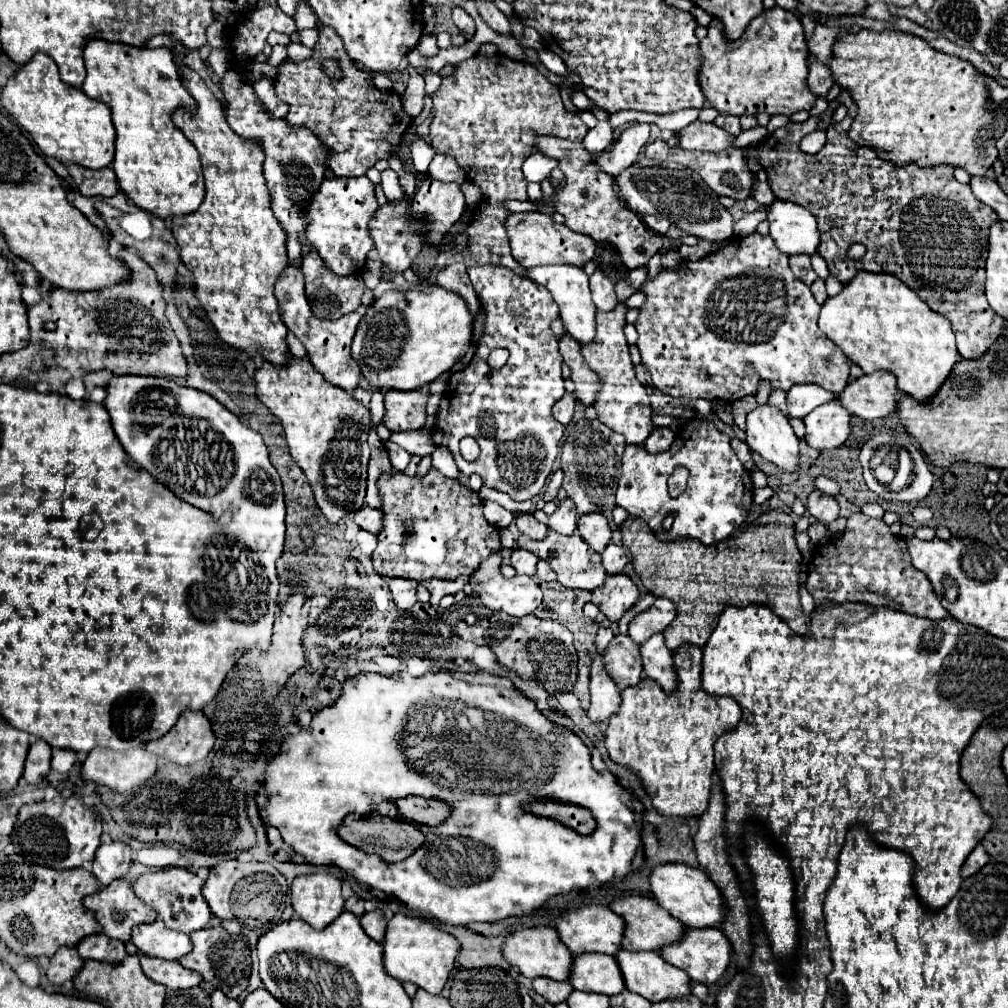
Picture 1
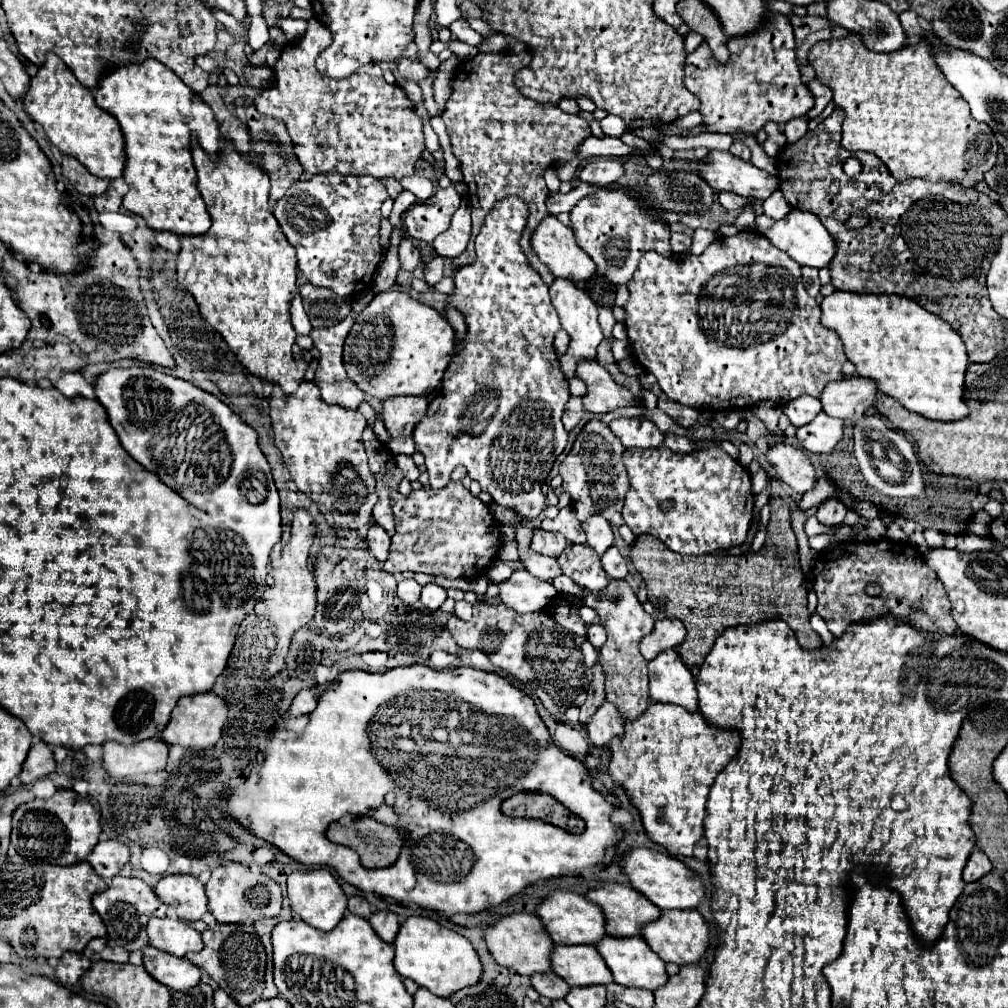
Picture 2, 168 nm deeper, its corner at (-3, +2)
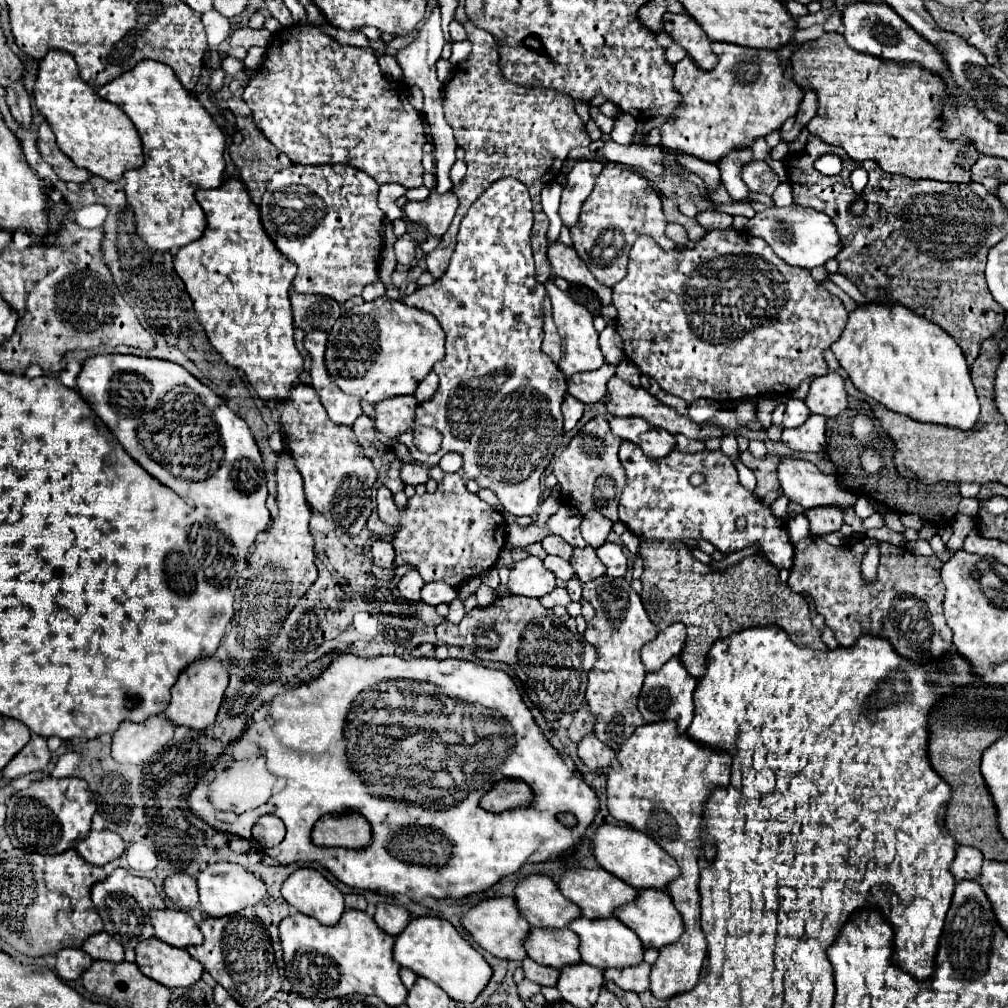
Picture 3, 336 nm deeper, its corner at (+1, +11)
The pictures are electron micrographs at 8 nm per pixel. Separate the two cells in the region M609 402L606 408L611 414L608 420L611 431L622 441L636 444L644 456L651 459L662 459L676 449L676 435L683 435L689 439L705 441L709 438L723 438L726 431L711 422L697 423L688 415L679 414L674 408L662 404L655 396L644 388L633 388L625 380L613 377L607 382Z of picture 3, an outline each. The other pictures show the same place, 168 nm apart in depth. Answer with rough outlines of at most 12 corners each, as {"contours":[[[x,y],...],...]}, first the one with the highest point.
{"contours":[[[607,382],[612,417],[638,417],[671,435],[705,441],[726,431],[697,423],[644,388]],[[611,417],[611,431],[662,459],[676,449],[676,435],[638,417]]]}

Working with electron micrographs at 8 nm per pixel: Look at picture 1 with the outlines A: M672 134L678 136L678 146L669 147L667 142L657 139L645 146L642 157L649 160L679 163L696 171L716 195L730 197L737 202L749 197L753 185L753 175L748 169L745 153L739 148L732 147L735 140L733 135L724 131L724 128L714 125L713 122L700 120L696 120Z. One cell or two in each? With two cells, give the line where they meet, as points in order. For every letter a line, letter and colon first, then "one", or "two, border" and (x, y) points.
A: two, border (678, 146), (686, 149), (711, 151), (733, 148)

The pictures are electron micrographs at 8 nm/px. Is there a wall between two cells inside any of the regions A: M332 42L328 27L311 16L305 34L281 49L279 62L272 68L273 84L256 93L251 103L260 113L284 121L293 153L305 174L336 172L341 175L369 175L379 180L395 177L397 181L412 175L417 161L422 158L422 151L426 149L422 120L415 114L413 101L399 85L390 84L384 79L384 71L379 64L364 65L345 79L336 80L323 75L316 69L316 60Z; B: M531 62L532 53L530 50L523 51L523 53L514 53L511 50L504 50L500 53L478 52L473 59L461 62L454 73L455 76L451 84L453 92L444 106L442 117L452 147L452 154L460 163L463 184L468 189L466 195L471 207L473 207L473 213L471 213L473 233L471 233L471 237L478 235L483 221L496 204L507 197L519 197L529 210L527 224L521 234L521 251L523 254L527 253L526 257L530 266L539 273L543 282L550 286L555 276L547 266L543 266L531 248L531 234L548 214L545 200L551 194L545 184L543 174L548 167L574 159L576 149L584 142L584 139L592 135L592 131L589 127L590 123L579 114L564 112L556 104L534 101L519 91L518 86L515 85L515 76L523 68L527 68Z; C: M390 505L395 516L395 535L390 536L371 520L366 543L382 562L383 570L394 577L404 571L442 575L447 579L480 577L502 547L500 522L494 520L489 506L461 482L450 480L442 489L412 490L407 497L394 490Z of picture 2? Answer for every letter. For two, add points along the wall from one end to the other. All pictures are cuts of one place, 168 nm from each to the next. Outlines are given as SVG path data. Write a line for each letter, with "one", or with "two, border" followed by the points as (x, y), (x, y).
A: one
B: one
C: two, border (391, 536), (387, 555), (381, 561)

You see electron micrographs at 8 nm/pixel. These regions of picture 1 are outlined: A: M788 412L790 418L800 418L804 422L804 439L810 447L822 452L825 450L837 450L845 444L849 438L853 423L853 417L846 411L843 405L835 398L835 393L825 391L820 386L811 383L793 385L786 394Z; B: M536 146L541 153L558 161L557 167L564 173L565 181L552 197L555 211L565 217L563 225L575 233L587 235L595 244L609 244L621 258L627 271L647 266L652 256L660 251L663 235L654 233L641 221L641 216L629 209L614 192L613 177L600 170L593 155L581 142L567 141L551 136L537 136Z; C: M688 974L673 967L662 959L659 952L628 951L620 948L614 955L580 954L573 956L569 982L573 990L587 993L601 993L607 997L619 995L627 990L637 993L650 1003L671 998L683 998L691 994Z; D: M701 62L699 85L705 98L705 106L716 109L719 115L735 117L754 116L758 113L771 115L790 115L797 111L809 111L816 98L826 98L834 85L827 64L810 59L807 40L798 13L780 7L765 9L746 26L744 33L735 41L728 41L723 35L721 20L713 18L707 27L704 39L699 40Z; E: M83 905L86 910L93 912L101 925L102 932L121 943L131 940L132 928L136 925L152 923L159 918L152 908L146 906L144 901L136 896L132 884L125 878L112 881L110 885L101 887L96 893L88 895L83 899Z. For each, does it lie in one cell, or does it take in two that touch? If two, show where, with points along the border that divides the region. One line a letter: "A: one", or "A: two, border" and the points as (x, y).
A: two, border (835, 398), (816, 406), (803, 420)
B: one
C: two, border (613, 955), (620, 972), (626, 989)
D: two, border (810, 59), (808, 61), (806, 83), (809, 90), (817, 97)
E: one

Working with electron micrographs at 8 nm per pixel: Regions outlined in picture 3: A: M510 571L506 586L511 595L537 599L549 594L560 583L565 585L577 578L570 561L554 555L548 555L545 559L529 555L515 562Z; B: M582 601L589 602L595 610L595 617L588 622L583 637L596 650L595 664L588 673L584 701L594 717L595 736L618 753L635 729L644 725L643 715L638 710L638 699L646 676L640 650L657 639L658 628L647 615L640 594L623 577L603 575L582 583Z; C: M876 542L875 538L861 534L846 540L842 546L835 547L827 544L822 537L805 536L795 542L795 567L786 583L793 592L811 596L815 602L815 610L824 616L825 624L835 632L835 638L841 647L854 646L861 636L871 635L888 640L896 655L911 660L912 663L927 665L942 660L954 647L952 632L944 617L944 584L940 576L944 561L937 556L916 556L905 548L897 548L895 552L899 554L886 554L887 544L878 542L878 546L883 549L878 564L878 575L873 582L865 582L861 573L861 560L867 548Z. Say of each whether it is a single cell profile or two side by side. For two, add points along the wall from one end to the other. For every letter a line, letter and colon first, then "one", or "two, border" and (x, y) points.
A: two, border (543, 559), (542, 563), (559, 583)
B: one
C: one

